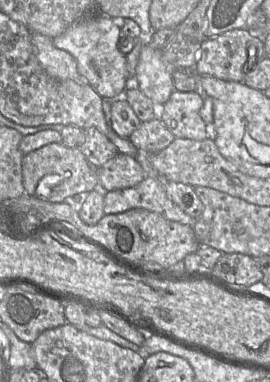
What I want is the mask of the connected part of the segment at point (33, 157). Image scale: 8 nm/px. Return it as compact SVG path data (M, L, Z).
M51 143L23 156L22 175L25 194L60 203L79 193L100 189L96 169L79 148L69 148L62 143Z

